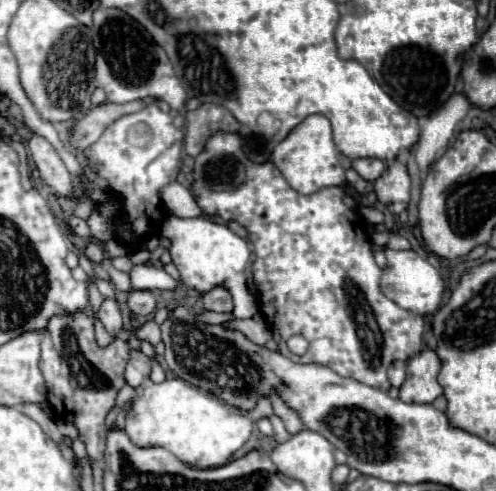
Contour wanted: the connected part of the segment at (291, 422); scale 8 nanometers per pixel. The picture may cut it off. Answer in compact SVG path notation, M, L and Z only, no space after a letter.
M275 392L271 394L271 404L273 404L275 414L283 420L285 428L287 428L291 434L297 434L297 432L301 432L301 430L303 430L303 424L301 424L301 420L299 420L299 416L297 416L291 408L287 408Z

